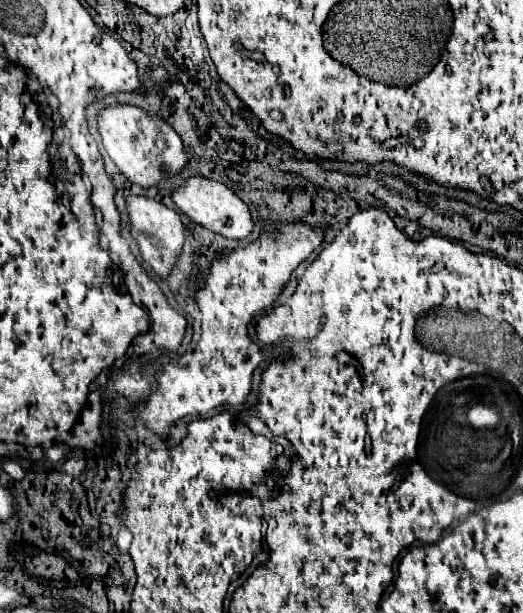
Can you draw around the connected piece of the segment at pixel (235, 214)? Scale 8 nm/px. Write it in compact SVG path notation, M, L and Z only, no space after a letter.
M190 177L186 181L186 185L182 185L172 195L172 199L180 207L180 211L184 211L192 221L200 223L202 227L206 227L212 233L218 233L222 237L240 241L240 239L246 239L250 235L250 231L254 229L254 221L252 221L248 205L232 189L228 189L224 183L204 179L204 177Z

